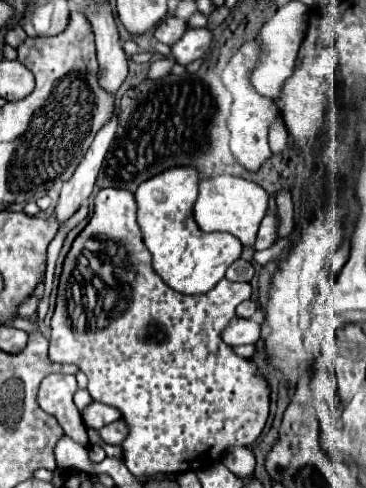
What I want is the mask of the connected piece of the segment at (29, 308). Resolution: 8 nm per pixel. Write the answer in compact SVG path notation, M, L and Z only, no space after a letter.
M31 295L31 297L27 297L27 301L21 303L19 315L25 319L31 319L35 313L37 313L37 299L35 299L35 295Z

